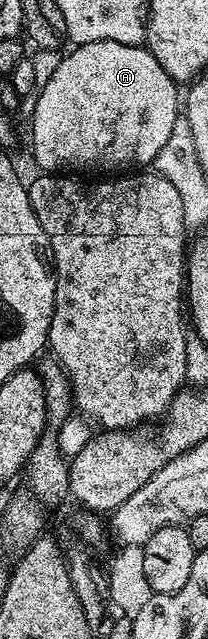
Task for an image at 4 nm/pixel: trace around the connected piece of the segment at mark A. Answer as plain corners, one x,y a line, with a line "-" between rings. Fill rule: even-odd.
89,42
70,49
68,56
64,55
59,61
53,78
38,89
34,97
35,108
29,114
31,120
31,152
35,155
35,164
47,174
127,174
144,166
154,165
157,154
161,154
161,146
169,142
169,134
173,134
173,126
181,119
181,92
178,92
177,81
169,78
165,70
161,70
161,62
153,58
146,46
134,44
125,46
121,42

